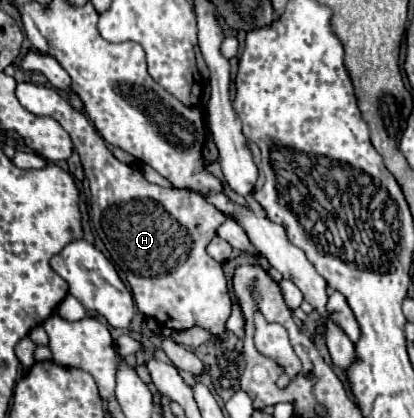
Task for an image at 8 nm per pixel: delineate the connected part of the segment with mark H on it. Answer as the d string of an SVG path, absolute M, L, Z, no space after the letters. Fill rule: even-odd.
M20 81L16 85L16 97L30 113L54 117L72 137L90 181L94 229L106 245L114 265L124 273L138 311L172 331L200 325L210 333L220 335L220 341L224 341L226 333L220 331L230 315L232 299L222 263L212 259L206 253L206 247L218 227L226 221L226 215L194 191L152 185L138 167L120 163L86 115L74 111L58 91Z

